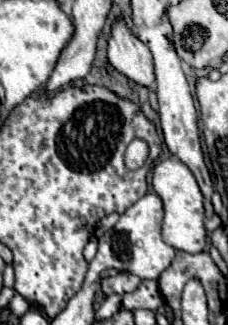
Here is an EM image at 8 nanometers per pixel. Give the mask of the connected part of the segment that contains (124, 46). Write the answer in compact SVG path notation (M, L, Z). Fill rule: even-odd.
M117 20L109 38L109 64L129 80L151 88L155 84L155 66L147 46L131 34L123 20Z

